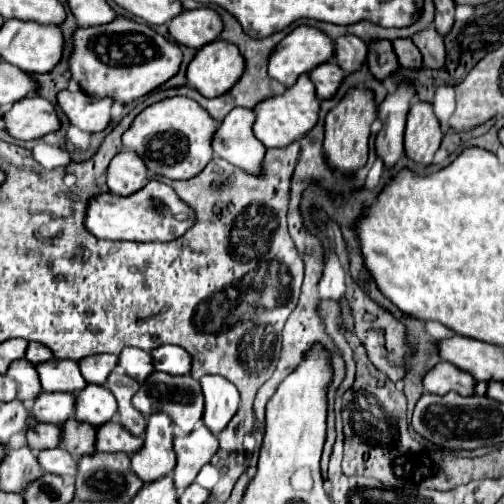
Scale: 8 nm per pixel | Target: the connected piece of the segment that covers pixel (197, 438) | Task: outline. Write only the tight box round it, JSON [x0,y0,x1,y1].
[174,425,218,495]

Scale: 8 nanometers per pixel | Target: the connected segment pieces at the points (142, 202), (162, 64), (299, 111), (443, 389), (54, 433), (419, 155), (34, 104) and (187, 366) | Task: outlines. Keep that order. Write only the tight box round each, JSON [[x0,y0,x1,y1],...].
[[86,179,196,243],[70,17,182,103],[254,75,320,149],[424,361,476,397],[26,423,62,451],[404,101,442,165],[4,95,60,141],[152,345,192,375]]

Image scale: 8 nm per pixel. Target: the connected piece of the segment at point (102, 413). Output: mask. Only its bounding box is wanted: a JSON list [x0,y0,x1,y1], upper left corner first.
[74,385,116,427]

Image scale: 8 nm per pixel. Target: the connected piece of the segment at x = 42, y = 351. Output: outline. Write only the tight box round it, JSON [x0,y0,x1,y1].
[26,345,52,365]

